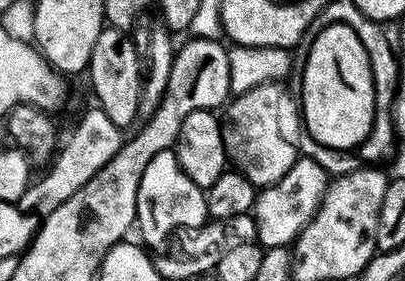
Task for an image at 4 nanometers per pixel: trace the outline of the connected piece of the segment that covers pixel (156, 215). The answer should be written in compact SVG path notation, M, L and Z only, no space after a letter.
M167 149L154 155L137 187L135 225L137 232L143 236L142 244L147 247L162 246L172 235L204 225L209 219L206 197L205 190L197 187L197 183L193 183L193 179L181 171L181 163L177 163L174 151Z

